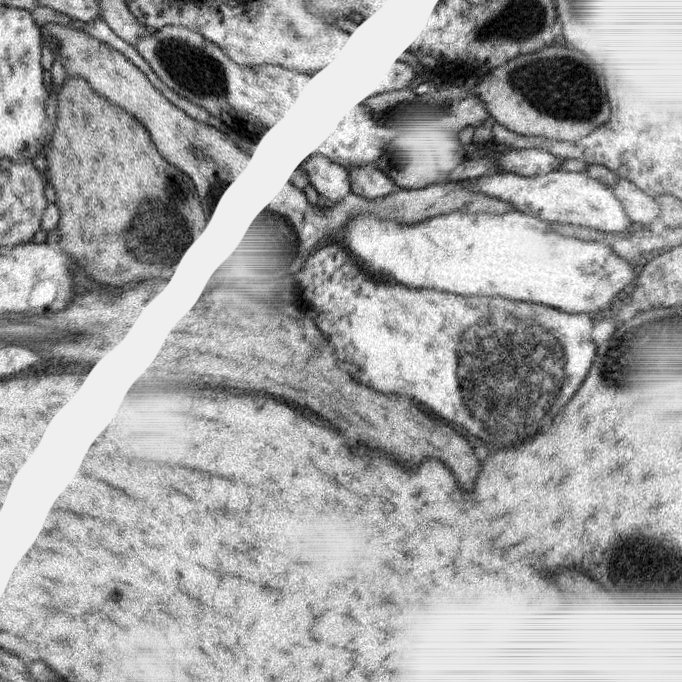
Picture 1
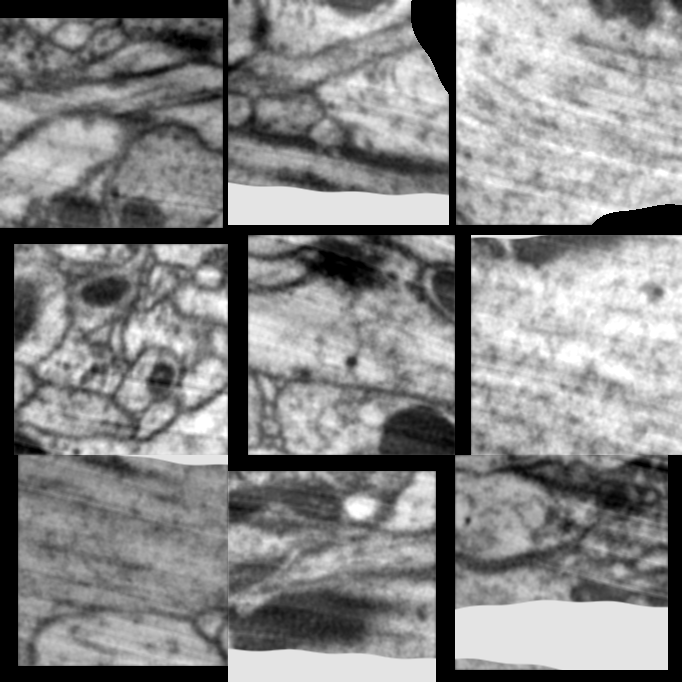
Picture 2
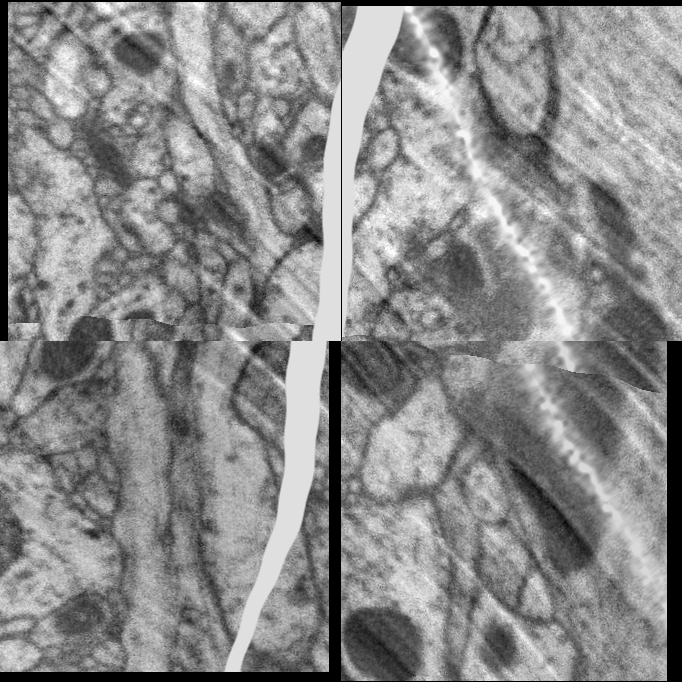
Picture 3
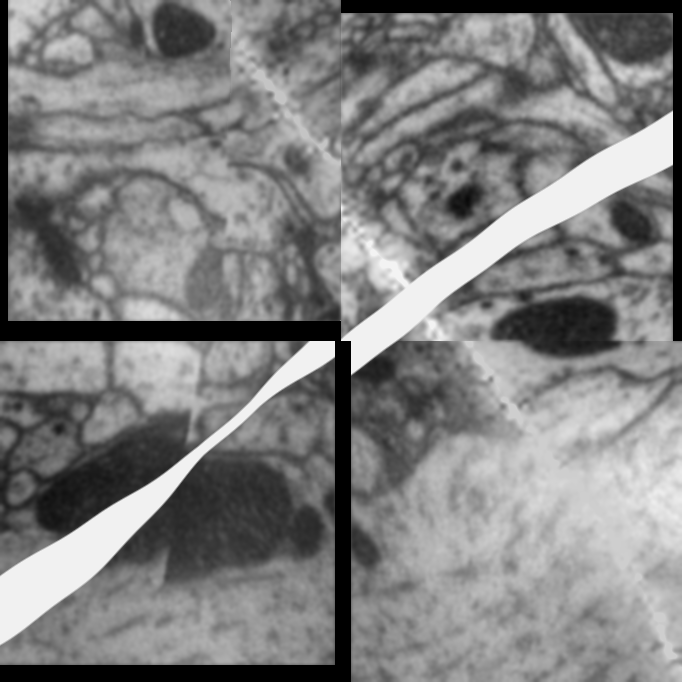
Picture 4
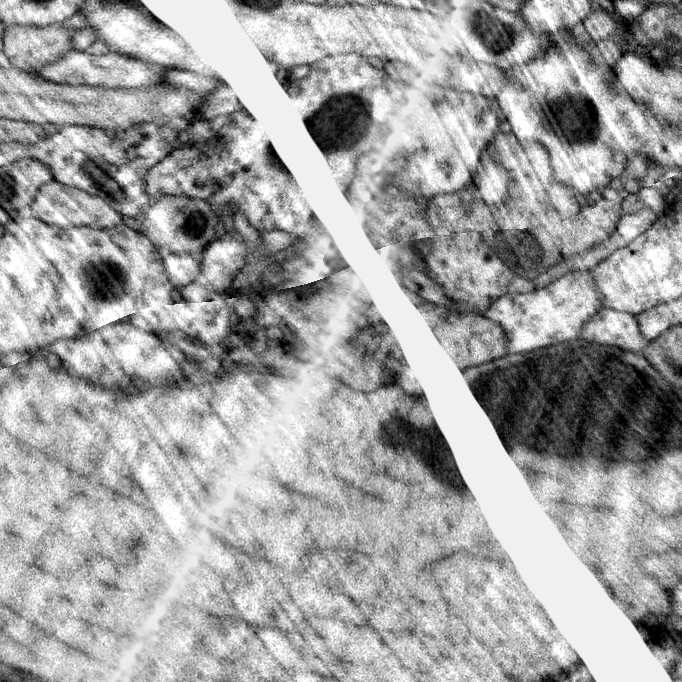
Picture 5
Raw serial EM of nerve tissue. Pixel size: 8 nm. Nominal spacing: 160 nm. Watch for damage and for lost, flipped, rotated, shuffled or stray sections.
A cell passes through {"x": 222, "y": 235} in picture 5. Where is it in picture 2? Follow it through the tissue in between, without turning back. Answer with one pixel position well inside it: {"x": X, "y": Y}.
{"x": 195, "y": 386}

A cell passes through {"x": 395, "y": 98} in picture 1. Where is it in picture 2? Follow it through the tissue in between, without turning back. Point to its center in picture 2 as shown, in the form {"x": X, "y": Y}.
{"x": 107, "y": 295}

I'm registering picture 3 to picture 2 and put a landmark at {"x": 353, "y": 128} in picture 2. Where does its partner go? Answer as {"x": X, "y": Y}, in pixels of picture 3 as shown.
{"x": 524, "y": 648}

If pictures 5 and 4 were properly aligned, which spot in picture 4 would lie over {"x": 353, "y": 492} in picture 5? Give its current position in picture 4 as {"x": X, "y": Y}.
{"x": 411, "y": 622}

